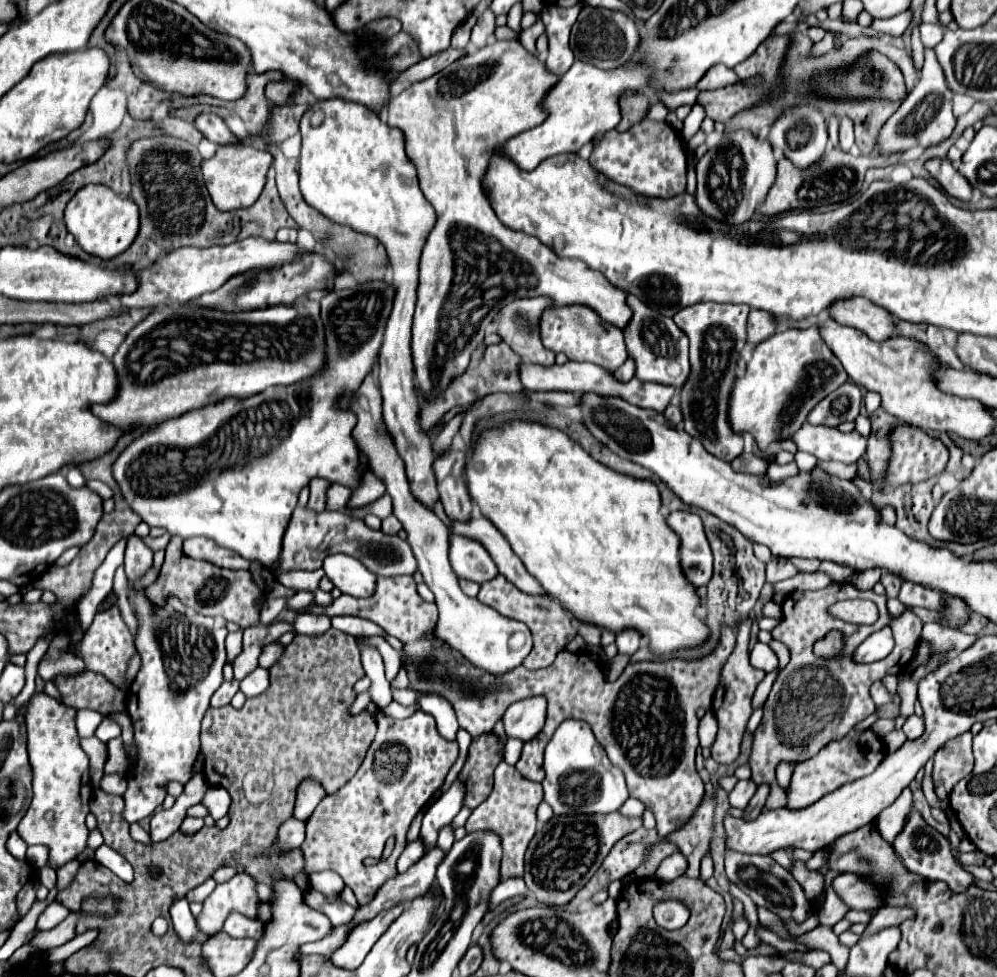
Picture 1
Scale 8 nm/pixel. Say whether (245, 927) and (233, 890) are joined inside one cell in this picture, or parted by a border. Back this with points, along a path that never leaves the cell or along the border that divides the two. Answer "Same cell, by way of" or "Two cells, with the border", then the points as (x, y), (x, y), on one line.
Two cells, with the border (223, 930), (225, 921), (229, 918), (229, 915), (231, 915), (231, 913), (234, 912), (244, 915), (246, 918), (257, 920)

